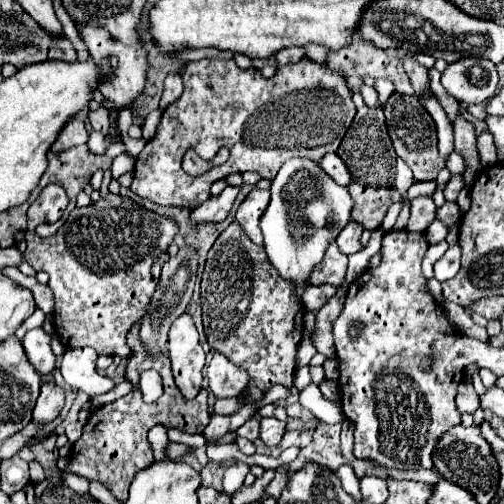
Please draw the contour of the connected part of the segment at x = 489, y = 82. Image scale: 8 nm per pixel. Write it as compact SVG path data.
M461 58L445 68L441 84L459 102L485 102L495 94L497 68L487 58Z

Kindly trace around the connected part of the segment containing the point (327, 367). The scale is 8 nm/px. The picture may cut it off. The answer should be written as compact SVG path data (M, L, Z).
M328 358L323 364L325 378L336 381L339 378L339 362L337 358Z

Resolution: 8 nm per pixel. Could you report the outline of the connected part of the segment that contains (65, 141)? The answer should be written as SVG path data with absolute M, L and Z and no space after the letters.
M71 118L69 124L61 130L57 142L51 146L51 150L57 154L59 150L67 150L69 146L79 146L79 144L87 144L89 134L85 130L85 124L77 118Z

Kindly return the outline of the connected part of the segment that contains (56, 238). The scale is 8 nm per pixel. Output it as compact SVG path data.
M109 192L105 198L99 198L85 208L75 208L61 230L57 230L53 236L41 238L39 234L35 234L35 230L29 230L25 234L25 260L35 270L49 274L49 288L55 296L53 326L65 348L91 346L97 350L97 354L119 354L123 358L131 354L131 348L127 346L127 332L143 316L145 306L157 286L155 278L151 276L151 266L163 252L167 252L177 232L179 224L175 218L161 216L143 208L127 196Z

